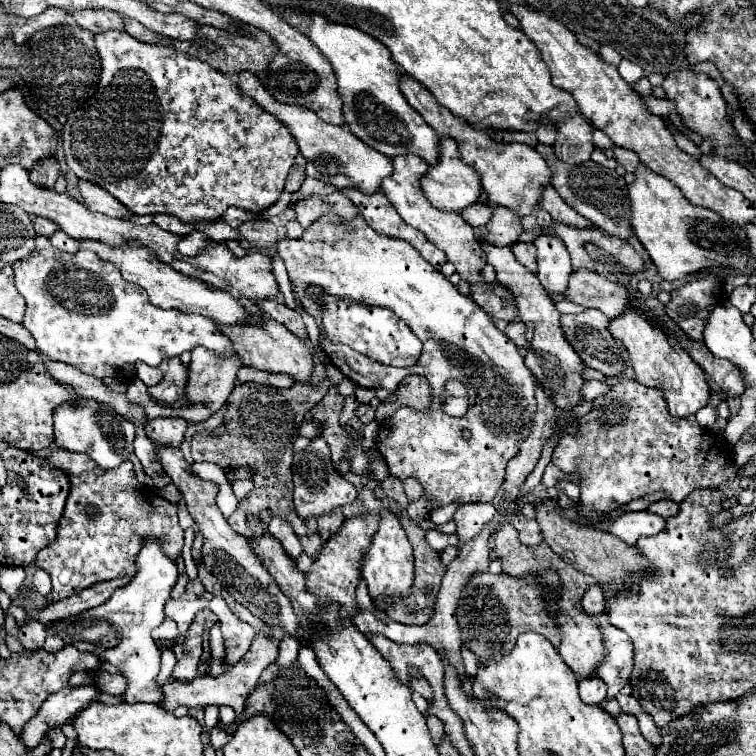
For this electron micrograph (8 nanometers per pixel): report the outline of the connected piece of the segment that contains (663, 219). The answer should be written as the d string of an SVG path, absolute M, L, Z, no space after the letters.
M640 162L634 172L634 182L628 186L630 208L632 208L632 230L650 254L658 274L664 280L678 280L686 274L710 268L710 266L732 266L744 268L750 256L748 238L744 228L726 222L712 210L692 206L680 190L658 176Z

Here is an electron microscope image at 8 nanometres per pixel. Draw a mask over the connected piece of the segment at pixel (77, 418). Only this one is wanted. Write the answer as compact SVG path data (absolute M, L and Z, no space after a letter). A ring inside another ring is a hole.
M92 398L64 402L54 410L54 442L70 452L88 454L100 468L116 468L134 452L134 424L120 416L110 404Z

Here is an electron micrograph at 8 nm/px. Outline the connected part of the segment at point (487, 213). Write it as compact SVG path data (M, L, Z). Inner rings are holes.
M476 202L476 204L468 206L464 212L460 212L460 216L462 216L470 226L484 226L484 224L490 220L490 216L492 216L492 208L486 206L486 204Z

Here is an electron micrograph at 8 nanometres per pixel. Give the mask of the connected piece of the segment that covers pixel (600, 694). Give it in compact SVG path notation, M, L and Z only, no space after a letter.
M598 676L580 680L580 698L586 704L600 704L606 698L606 684Z

